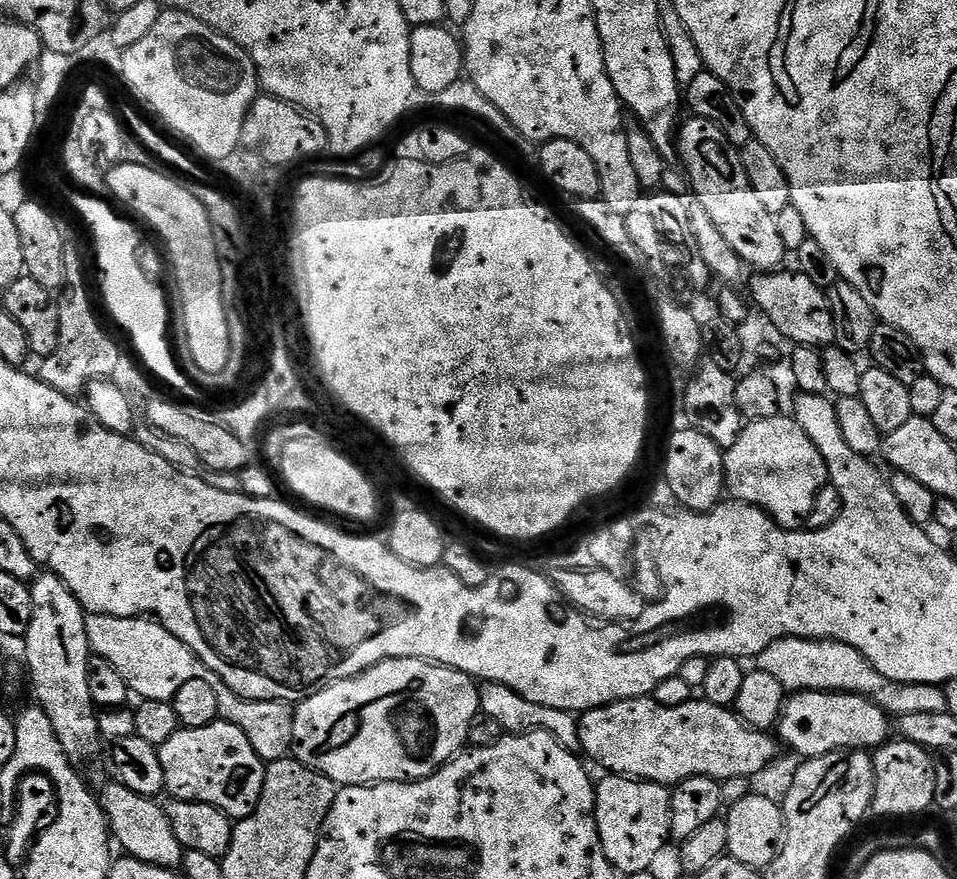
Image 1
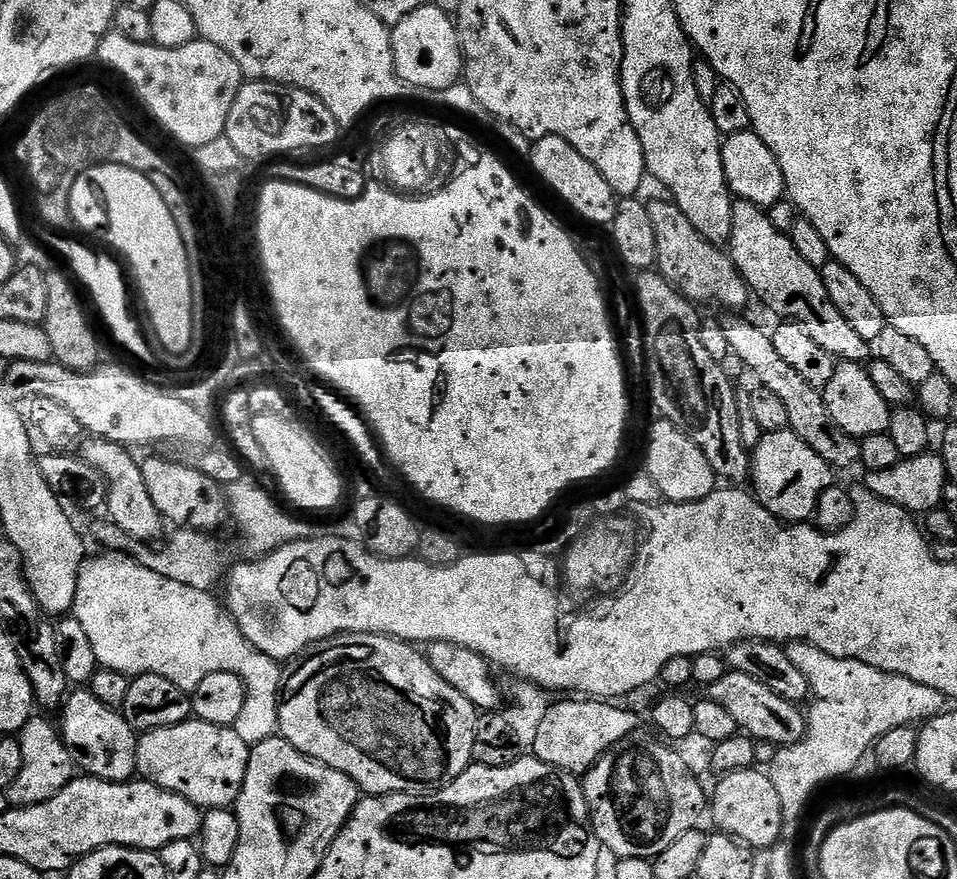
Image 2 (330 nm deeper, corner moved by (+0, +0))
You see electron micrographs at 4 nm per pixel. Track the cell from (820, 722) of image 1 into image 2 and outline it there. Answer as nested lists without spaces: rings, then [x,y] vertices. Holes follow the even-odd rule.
[[[730,670],[724,675],[722,682],[714,682],[714,686],[706,689],[706,696],[707,699],[718,702],[718,706],[723,706],[734,717],[736,727],[743,735],[751,736],[761,745],[791,746],[804,739],[805,713],[797,705],[786,702],[786,698],[778,698],[774,690],[769,690],[767,686],[762,686],[762,682],[749,678],[746,674]]]

